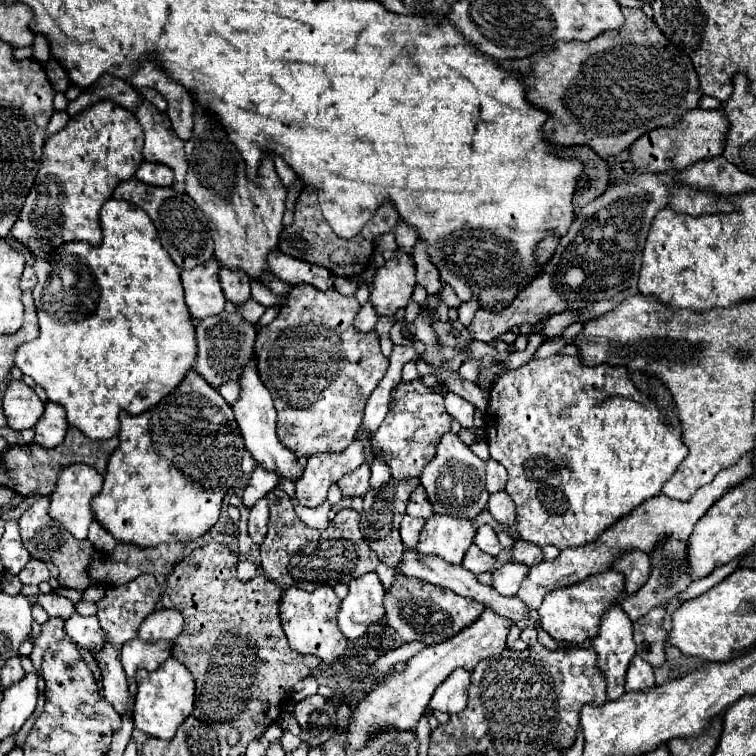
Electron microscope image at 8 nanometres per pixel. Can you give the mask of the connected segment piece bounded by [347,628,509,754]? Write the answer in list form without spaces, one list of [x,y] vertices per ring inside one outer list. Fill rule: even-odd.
[[[465,628],[465,632],[459,632],[459,636],[447,640],[445,644],[427,646],[421,652],[417,652],[407,668],[403,672],[391,672],[383,682],[377,684],[377,688],[359,702],[359,706],[353,712],[353,722],[347,734],[347,754],[353,754],[359,746],[363,746],[371,736],[375,736],[377,730],[383,730],[385,726],[395,726],[399,730],[415,730],[419,718],[427,710],[427,704],[431,700],[431,694],[435,688],[455,670],[455,668],[467,668],[473,672],[473,668],[491,656],[497,656],[505,650],[505,638],[509,630],[473,630]]]

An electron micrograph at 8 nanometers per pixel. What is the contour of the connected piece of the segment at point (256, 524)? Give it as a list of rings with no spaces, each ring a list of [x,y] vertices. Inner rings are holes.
[[[261,498],[255,502],[249,514],[249,536],[255,544],[261,544],[265,540],[267,522],[269,522],[269,502],[267,498]]]

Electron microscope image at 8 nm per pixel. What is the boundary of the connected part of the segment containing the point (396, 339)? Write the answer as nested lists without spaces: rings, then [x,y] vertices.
[[[404,319],[401,320],[401,322],[394,323],[394,325],[390,330],[390,339],[396,345],[405,345],[405,346],[412,345],[413,342],[405,338],[401,333],[403,321]]]

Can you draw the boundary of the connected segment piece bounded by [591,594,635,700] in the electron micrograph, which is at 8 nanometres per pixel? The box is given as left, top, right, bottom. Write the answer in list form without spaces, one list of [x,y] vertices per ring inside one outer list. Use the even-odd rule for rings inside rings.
[[[623,594],[619,598],[619,602],[615,606],[611,606],[603,620],[601,620],[601,632],[599,636],[591,642],[595,652],[597,652],[597,668],[601,670],[605,682],[607,682],[607,696],[609,700],[619,700],[623,694],[625,694],[625,672],[627,672],[627,666],[631,662],[631,658],[635,656],[635,642],[633,642],[633,624],[629,620],[629,616],[621,610],[621,602],[627,594]]]

